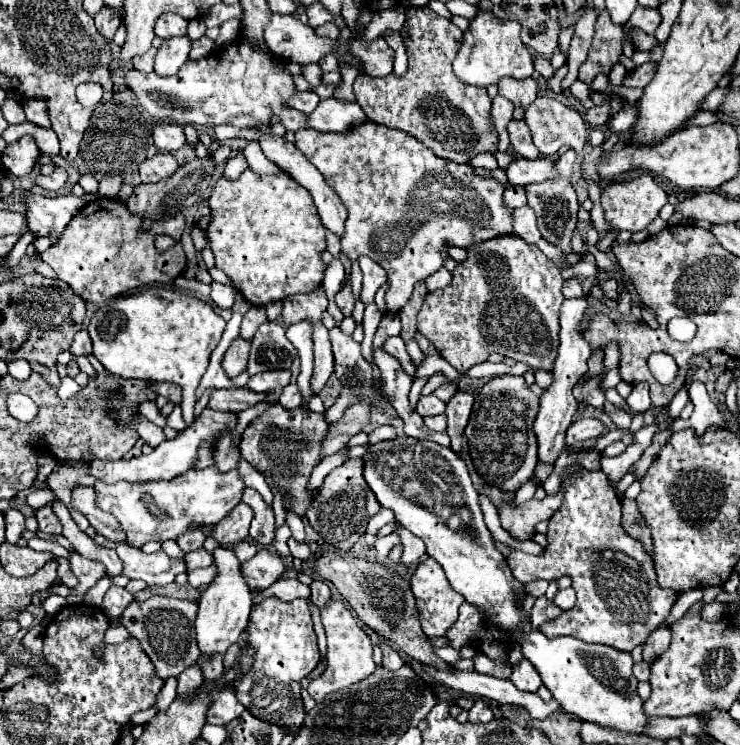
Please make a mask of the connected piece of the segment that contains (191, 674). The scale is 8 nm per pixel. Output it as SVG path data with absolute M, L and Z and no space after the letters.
M189 666L183 674L177 676L177 680L179 680L177 686L179 696L193 696L203 686L203 674L201 670L195 670L195 666Z

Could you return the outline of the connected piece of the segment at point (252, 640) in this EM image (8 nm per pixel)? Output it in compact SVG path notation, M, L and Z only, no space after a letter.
M269 596L261 604L253 606L245 648L253 650L253 666L233 682L239 702L251 710L253 716L267 722L279 722L291 728L301 726L305 716L299 692L301 680L317 668L321 658L307 600L297 598L293 602L285 602Z

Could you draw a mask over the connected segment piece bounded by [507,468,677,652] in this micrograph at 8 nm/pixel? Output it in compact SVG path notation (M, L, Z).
M585 470L577 472L577 478L565 486L565 498L561 508L549 518L547 530L547 546L541 554L529 556L523 552L511 552L507 556L507 564L511 572L521 578L521 582L547 580L569 576L573 580L573 590L577 592L577 602L571 610L563 612L555 622L545 622L543 632L551 636L575 636L585 642L607 644L617 650L631 652L637 644L645 642L645 638L669 616L671 606L677 598L673 590L659 590L655 568L651 556L643 550L643 546L633 540L621 526L621 502L609 486L609 478L601 470Z

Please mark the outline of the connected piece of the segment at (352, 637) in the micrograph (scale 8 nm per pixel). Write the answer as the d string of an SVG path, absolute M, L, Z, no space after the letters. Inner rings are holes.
M329 600L319 612L321 612L321 622L323 622L323 628L327 634L327 662L329 662L329 666L327 666L325 674L319 676L315 682L311 682L307 688L311 698L317 704L321 704L327 694L341 690L341 688L347 688L351 684L357 684L375 670L373 642L365 634L365 630L361 628L361 624L353 616L353 612L347 608L347 604L343 604L341 600Z

